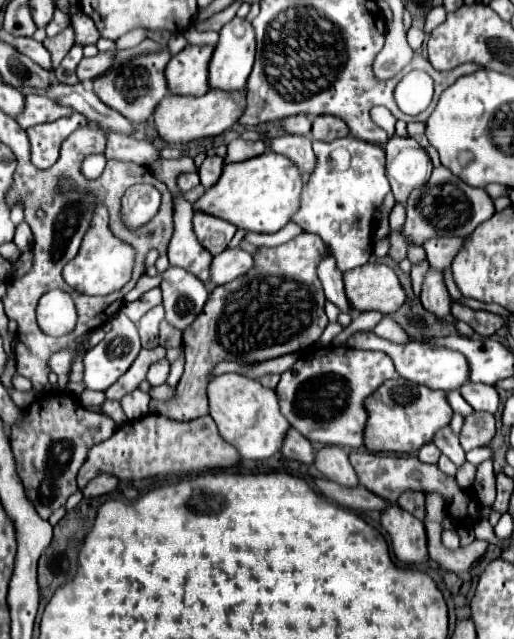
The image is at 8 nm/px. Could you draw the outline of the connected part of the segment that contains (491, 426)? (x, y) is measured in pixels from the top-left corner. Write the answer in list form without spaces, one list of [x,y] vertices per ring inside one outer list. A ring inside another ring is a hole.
[[[471,413],[461,429],[461,447],[471,451],[475,447],[485,447],[495,437],[495,417],[491,413]]]

